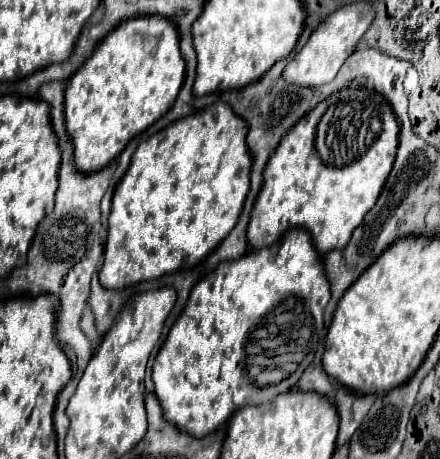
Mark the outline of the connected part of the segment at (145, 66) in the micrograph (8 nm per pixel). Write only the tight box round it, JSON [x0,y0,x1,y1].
[65,17,185,173]

